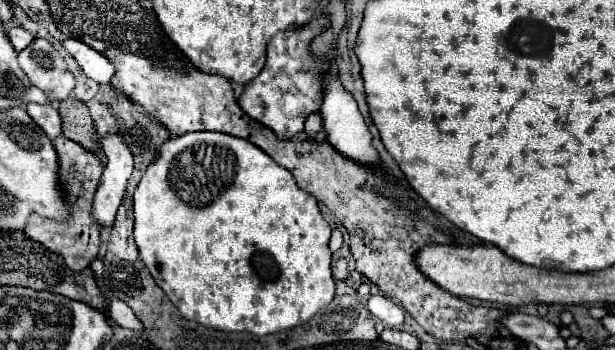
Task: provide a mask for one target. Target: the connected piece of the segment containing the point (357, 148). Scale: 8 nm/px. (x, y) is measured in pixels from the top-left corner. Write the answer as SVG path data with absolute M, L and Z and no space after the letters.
M333 81L331 89L325 89L325 97L323 97L323 105L321 105L321 117L323 117L323 129L327 131L327 141L333 143L333 147L337 151L341 151L343 155L359 161L359 163L367 163L367 165L377 165L379 153L373 147L373 137L357 109L355 99L343 89L341 81Z

